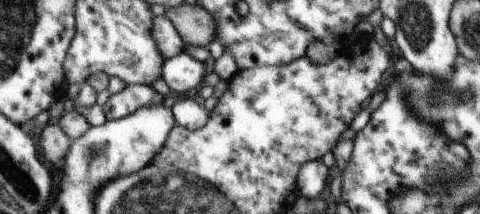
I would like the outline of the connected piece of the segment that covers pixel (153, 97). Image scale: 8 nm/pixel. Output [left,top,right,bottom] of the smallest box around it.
[103,84,163,121]

